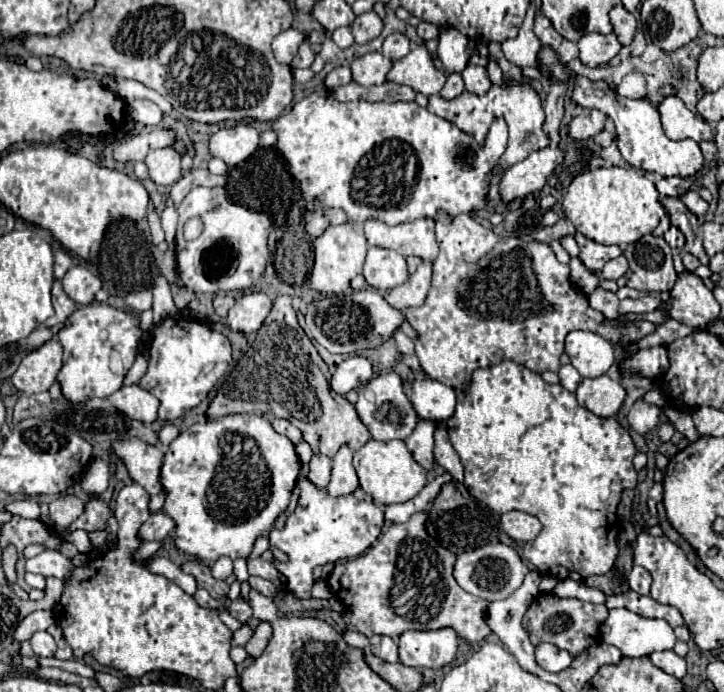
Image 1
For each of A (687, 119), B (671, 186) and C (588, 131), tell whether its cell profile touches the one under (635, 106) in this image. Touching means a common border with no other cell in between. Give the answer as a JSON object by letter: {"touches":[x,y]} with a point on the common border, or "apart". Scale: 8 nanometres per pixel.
{"A":{"touches":[667,135]},"B":{"touches":[669,176]},"C":{"touches":[596,109]}}

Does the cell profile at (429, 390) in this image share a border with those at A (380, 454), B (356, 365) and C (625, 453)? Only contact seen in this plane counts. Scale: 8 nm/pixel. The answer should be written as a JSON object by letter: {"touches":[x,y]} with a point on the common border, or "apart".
{"A":"apart","B":"apart","C":{"touches":[453,412]}}

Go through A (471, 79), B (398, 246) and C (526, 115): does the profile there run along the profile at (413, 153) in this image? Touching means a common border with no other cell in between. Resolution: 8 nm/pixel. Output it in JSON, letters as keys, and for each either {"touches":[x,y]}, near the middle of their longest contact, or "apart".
{"A":"apart","B":{"touches":[398,223]},"C":{"touches":[473,135]}}

